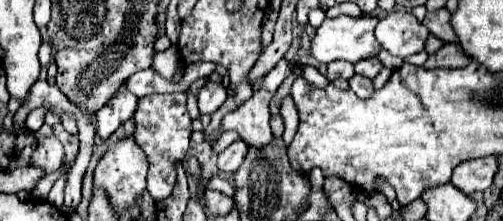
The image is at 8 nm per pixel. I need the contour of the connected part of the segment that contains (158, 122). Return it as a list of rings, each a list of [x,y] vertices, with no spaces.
[[[185,92],[175,94],[153,94],[139,98],[139,106],[135,112],[135,142],[147,154],[149,172],[147,172],[147,190],[153,200],[165,200],[171,196],[177,172],[177,162],[185,162],[189,150],[189,136],[191,136],[191,118],[185,106]]]

